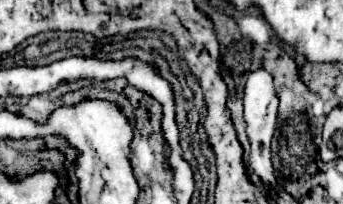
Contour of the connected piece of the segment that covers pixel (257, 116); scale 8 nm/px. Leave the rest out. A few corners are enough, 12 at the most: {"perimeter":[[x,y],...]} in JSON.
{"perimeter":[[267,70],[249,74],[245,122],[251,168],[271,188],[279,98]]}

